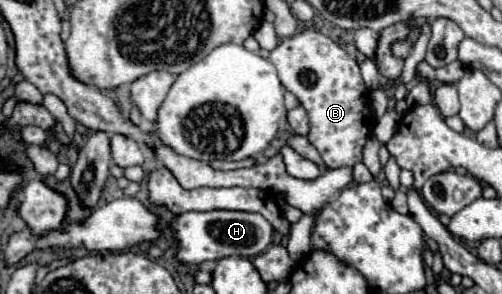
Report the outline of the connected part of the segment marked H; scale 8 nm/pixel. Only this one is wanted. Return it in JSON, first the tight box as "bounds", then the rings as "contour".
{"bounds":[172,209,274,265],"contour":[[[220,209],[206,213],[190,211],[178,215],[172,223],[172,229],[180,241],[176,257],[186,265],[200,265],[204,261],[214,261],[230,255],[252,259],[266,251],[274,237],[272,225],[260,213],[248,211],[220,211]]]}

